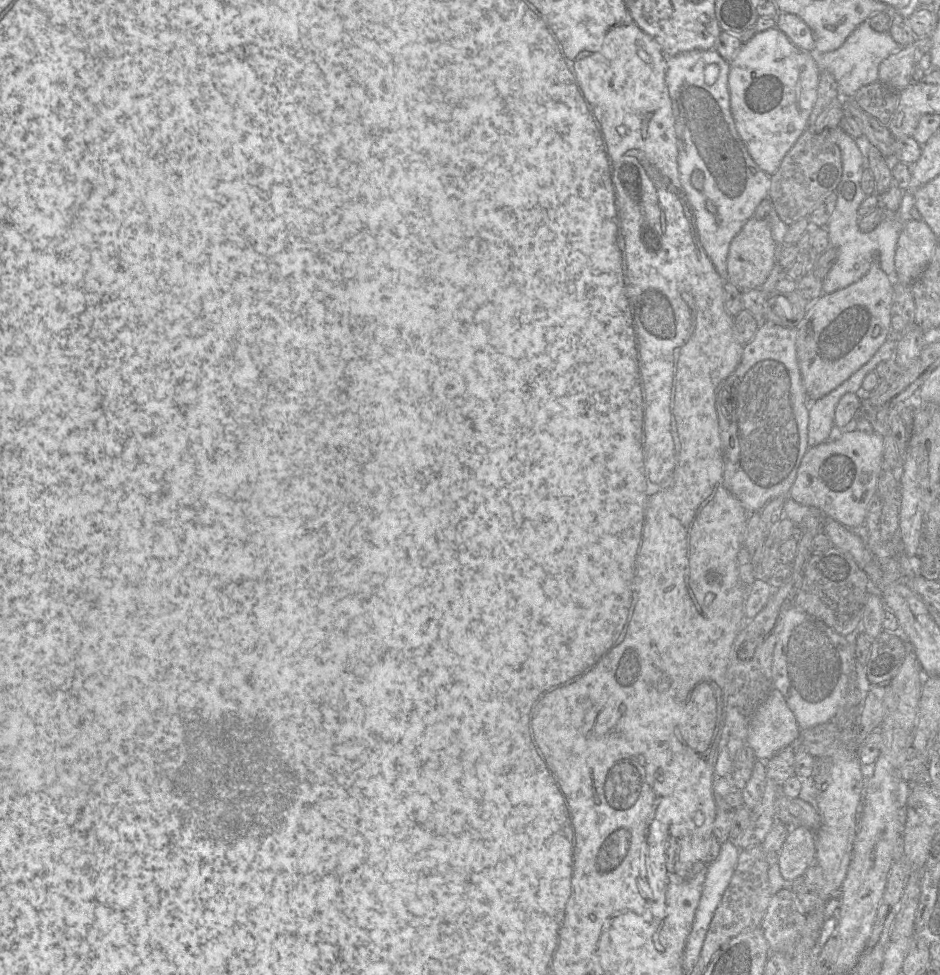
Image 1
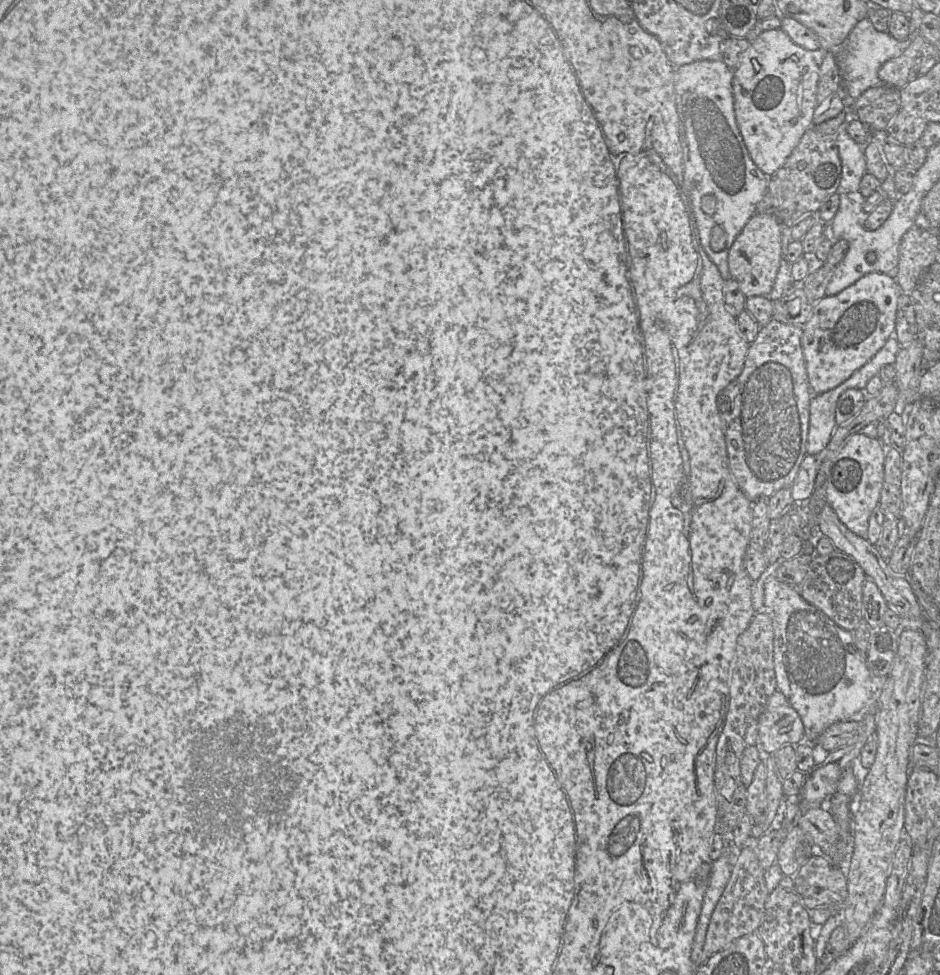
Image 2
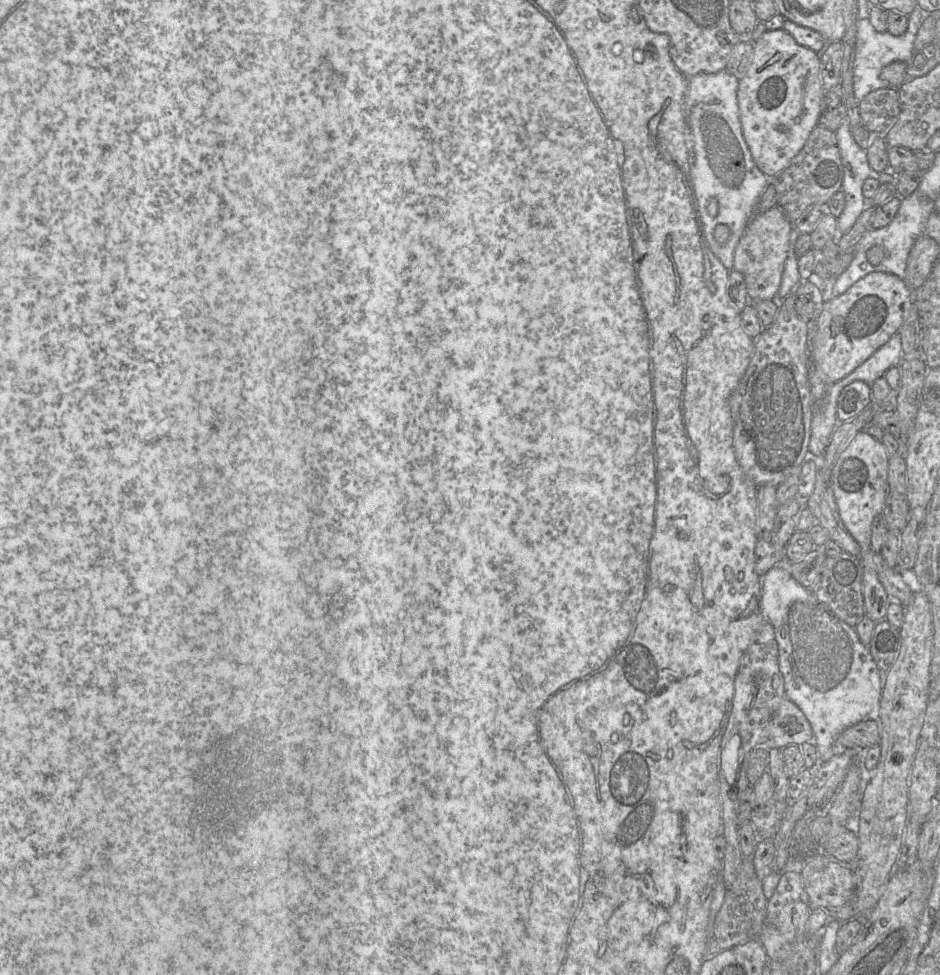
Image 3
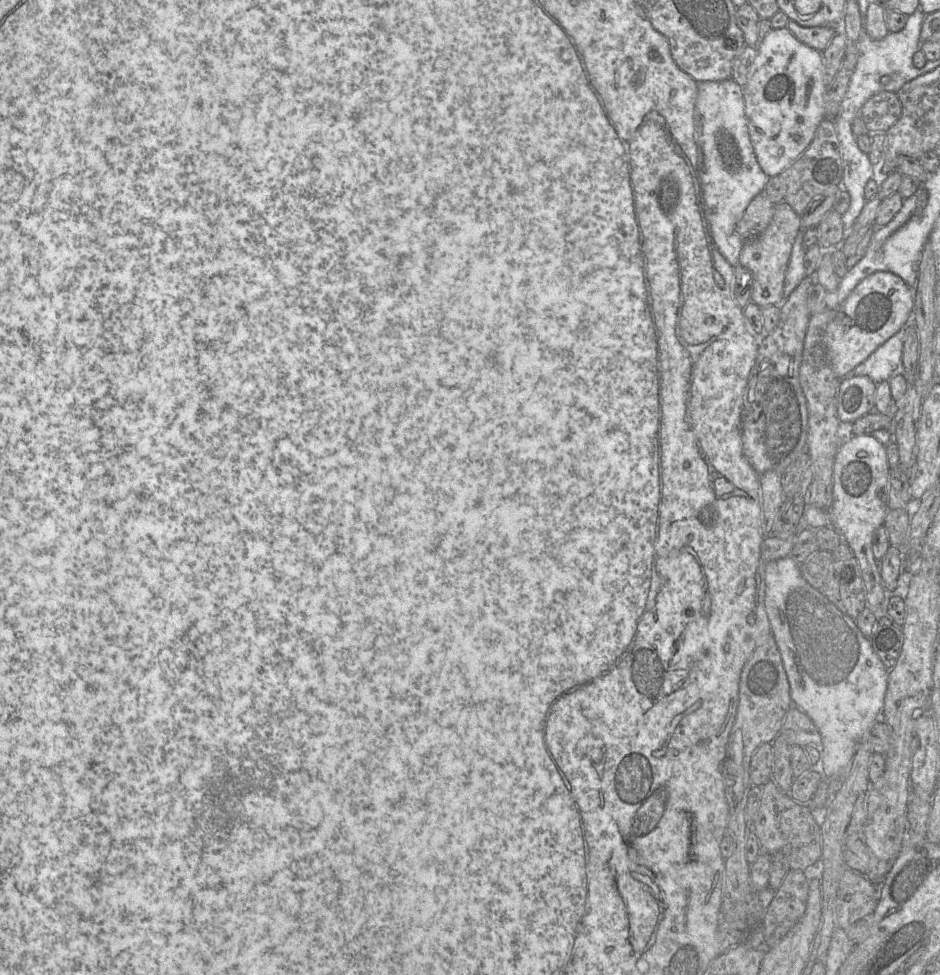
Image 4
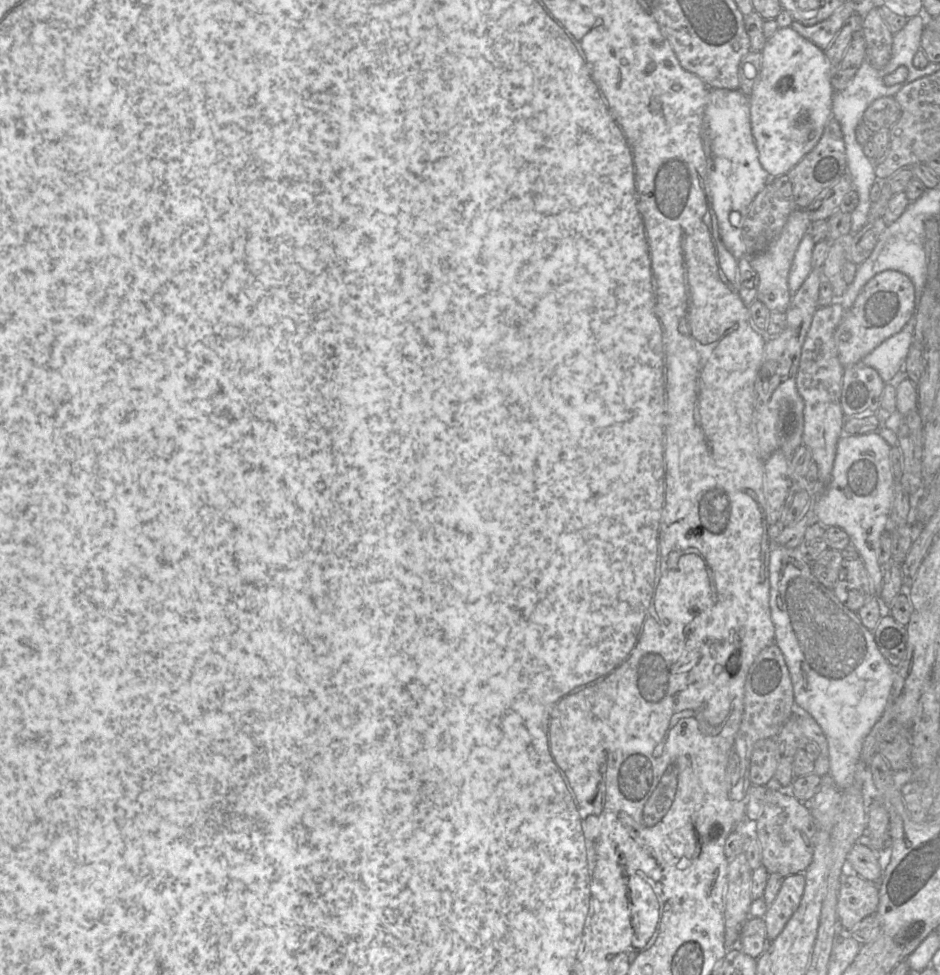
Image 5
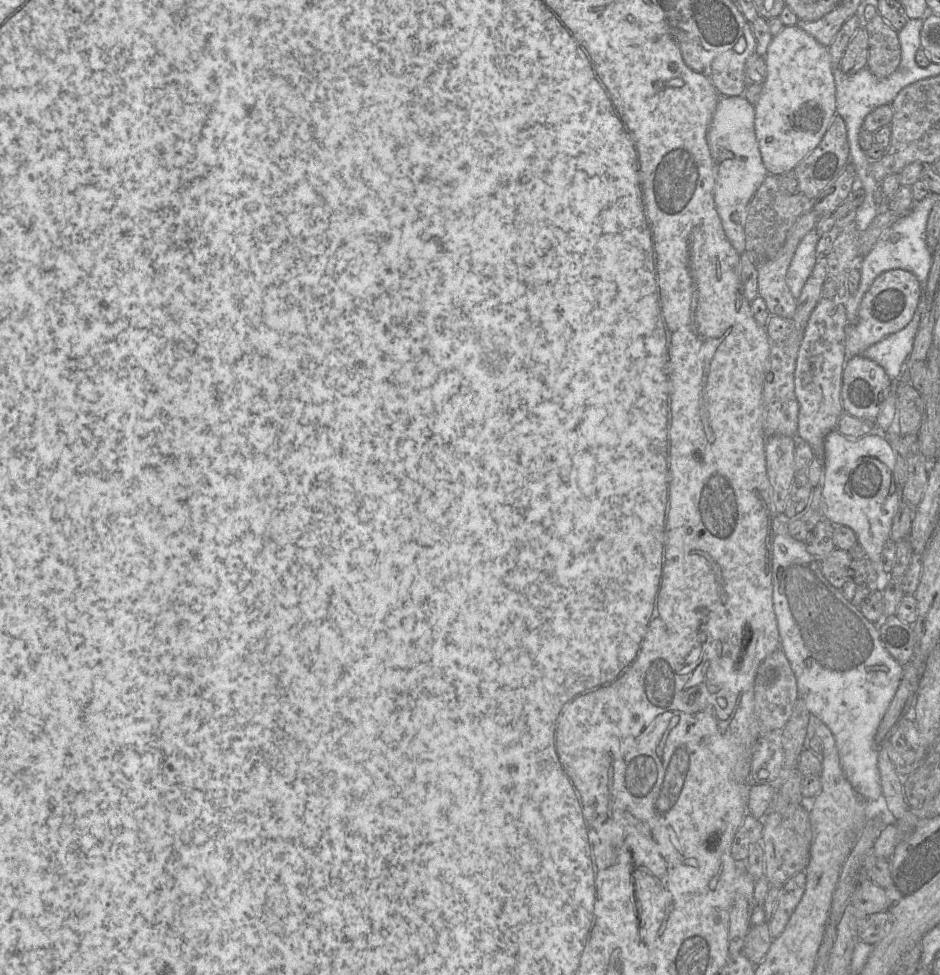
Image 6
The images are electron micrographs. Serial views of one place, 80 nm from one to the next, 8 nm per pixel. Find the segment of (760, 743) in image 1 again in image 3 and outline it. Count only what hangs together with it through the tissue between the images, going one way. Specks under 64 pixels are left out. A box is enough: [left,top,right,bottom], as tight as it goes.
[768,697,813,749]

